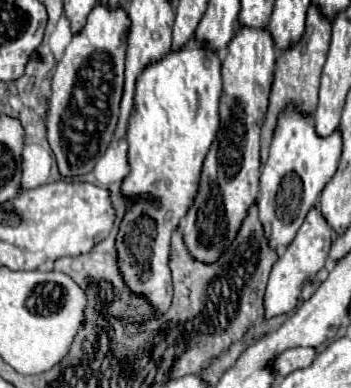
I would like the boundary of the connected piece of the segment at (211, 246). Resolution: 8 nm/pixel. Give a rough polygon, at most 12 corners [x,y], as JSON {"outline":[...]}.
{"outline":[[239,26],[223,60],[221,126],[179,224],[215,262],[259,186],[275,42]]}

